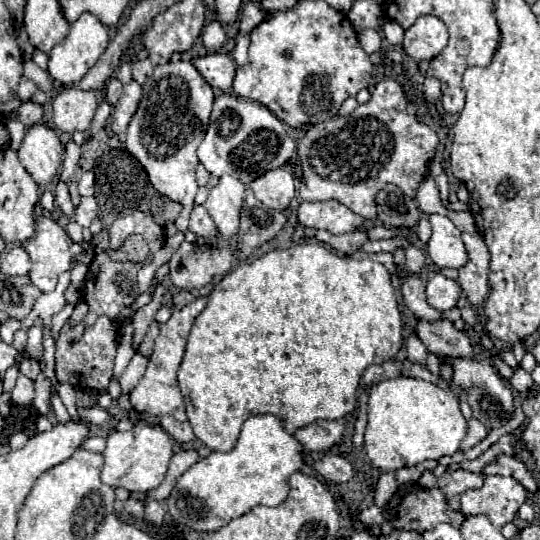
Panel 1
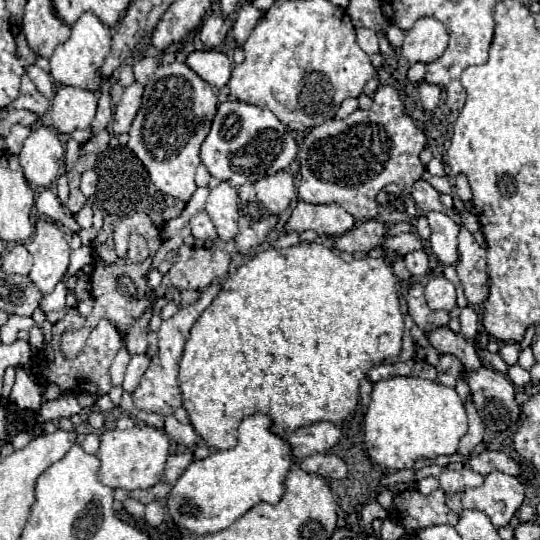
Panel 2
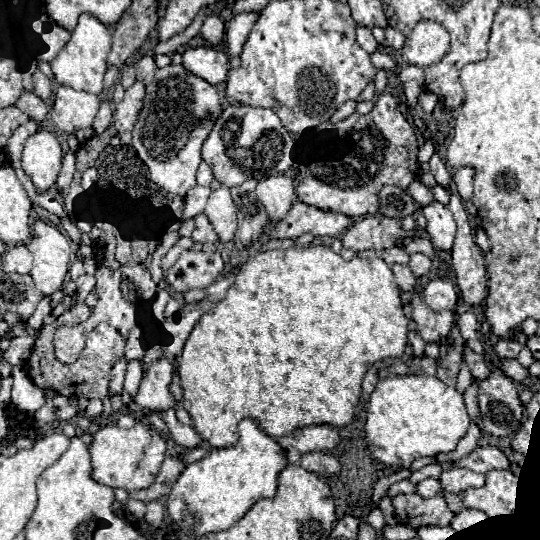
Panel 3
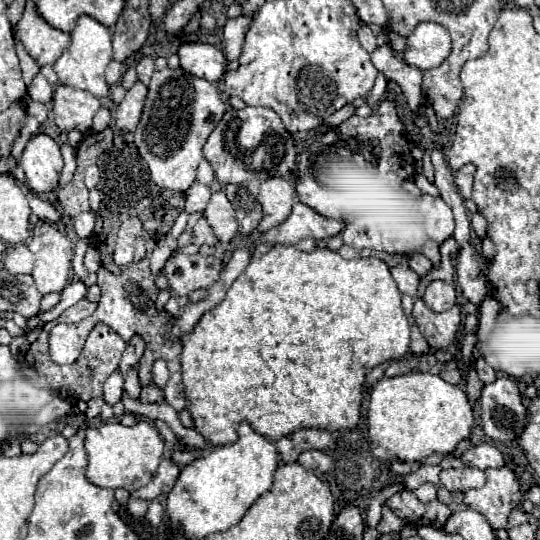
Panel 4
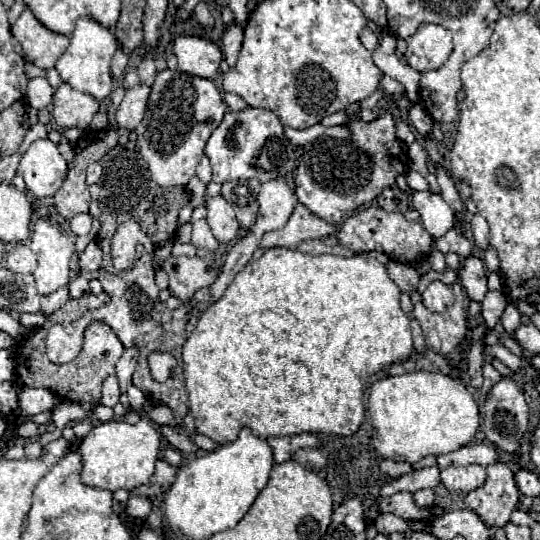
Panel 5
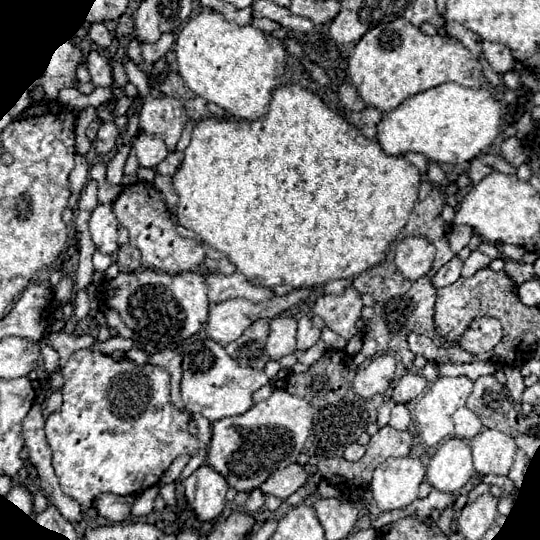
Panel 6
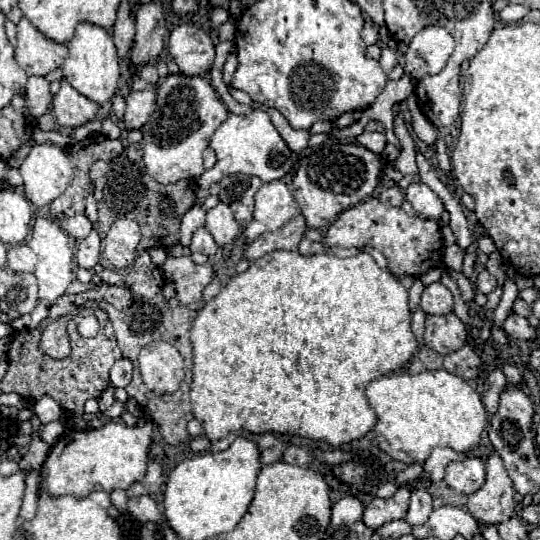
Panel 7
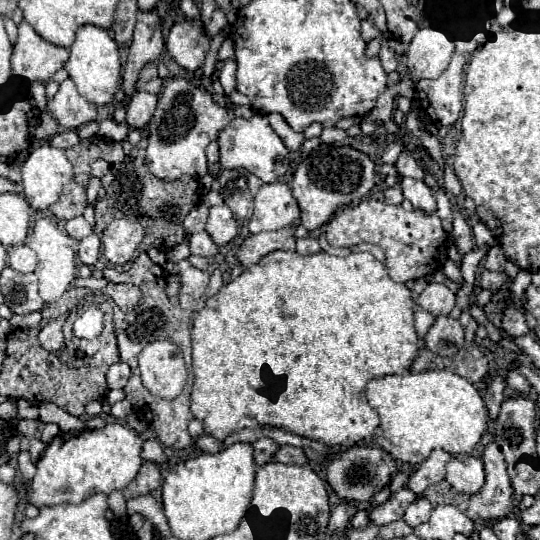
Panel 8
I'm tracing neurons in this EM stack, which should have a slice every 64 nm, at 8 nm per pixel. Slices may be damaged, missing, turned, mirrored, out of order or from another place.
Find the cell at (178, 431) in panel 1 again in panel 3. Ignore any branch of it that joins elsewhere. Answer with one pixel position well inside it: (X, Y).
(186, 436)

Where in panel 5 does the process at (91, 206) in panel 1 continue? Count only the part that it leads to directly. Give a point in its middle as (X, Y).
(80, 225)

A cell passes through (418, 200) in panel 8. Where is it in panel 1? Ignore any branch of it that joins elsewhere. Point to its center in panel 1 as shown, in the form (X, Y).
(448, 252)

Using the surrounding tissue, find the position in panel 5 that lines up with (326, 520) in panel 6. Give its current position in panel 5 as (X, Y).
(79, 99)

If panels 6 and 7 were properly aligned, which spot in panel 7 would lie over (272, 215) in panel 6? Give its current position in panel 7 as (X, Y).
(300, 316)

